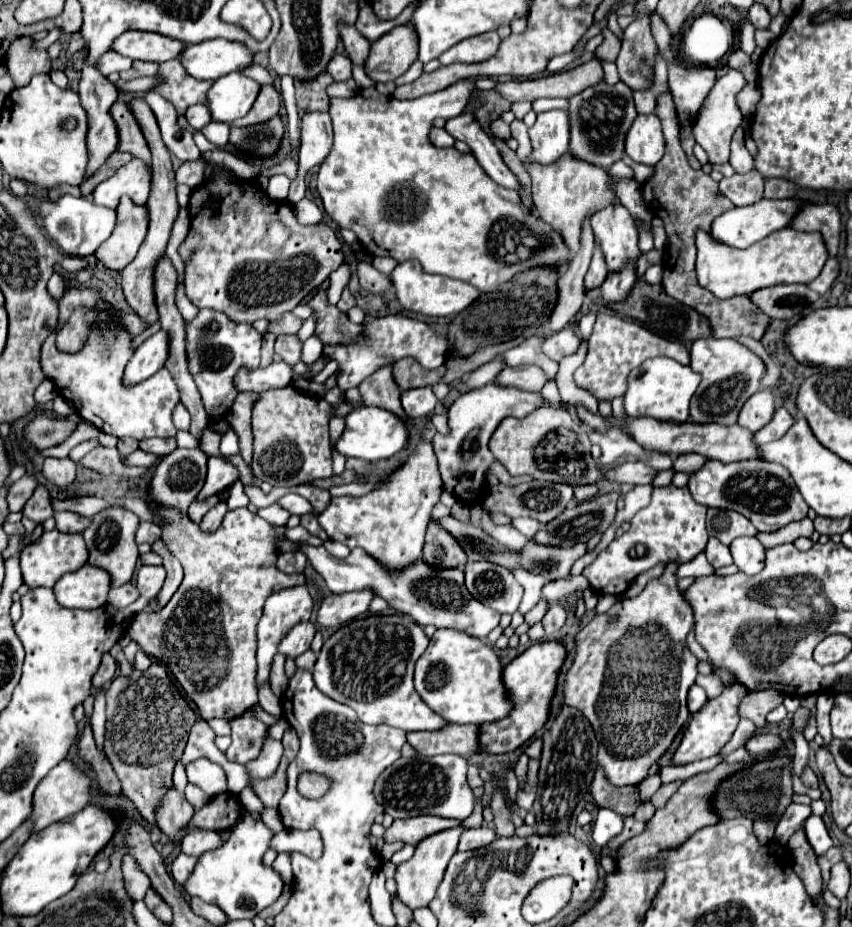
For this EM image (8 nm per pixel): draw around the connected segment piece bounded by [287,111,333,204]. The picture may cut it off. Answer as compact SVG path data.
M305 113L301 117L301 136L297 177L291 182L288 201L296 204L300 201L300 192L305 192L305 175L315 165L323 163L323 157L331 151L331 117L329 113Z

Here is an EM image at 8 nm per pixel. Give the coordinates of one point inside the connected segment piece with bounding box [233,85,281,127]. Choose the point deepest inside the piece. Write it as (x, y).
(268, 101)

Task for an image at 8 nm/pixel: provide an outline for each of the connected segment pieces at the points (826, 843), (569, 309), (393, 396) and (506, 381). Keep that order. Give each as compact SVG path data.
M811 815L811 817L805 821L803 829L805 829L807 839L809 839L809 843L811 843L811 847L815 849L817 855L823 855L829 847L833 847L833 841L831 841L831 837L829 837L829 833L827 833L827 827L825 827L825 823L823 823L821 817Z
M585 217L581 227L583 227L583 231L581 231L581 249L571 259L567 271L559 277L559 301L557 301L555 313L551 315L549 323L541 329L541 337L547 337L547 335L557 333L559 329L567 327L569 321L573 319L573 315L581 309L581 301L583 301L583 295L585 295L583 277L589 269L591 253L595 249L591 217Z
M391 365L383 367L379 371L375 371L371 377L367 377L367 381L363 381L359 385L359 393L365 405L375 405L381 409L391 411L393 415L397 415L401 421L409 421L407 413L401 407L401 391L393 381L391 375Z
M517 365L505 367L497 377L495 383L501 387L515 387L523 391L541 391L547 377L537 365Z

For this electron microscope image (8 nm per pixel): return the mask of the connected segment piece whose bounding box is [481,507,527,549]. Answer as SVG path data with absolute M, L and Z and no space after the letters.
M481 507L481 511L483 511L483 515L481 515L481 529L485 533L489 533L491 537L495 537L507 549L521 549L525 545L527 537L521 535L513 525L497 525L497 523L493 523L489 511L485 511L483 507Z

